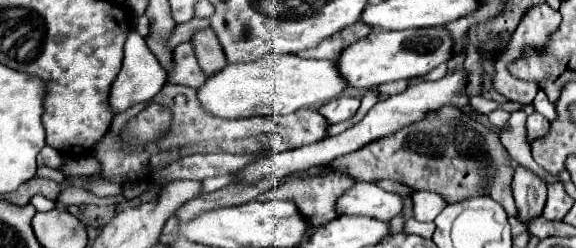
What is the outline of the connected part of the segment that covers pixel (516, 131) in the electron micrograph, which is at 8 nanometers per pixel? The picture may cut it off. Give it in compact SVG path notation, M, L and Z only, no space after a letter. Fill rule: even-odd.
M514 111L512 117L508 119L508 127L500 129L500 141L506 147L506 151L510 153L510 157L528 167L530 171L534 171L536 175L540 175L546 183L556 183L560 181L560 177L552 177L550 173L544 173L544 169L536 167L534 159L530 157L530 145L524 139L524 123L526 123L526 113L524 111Z

